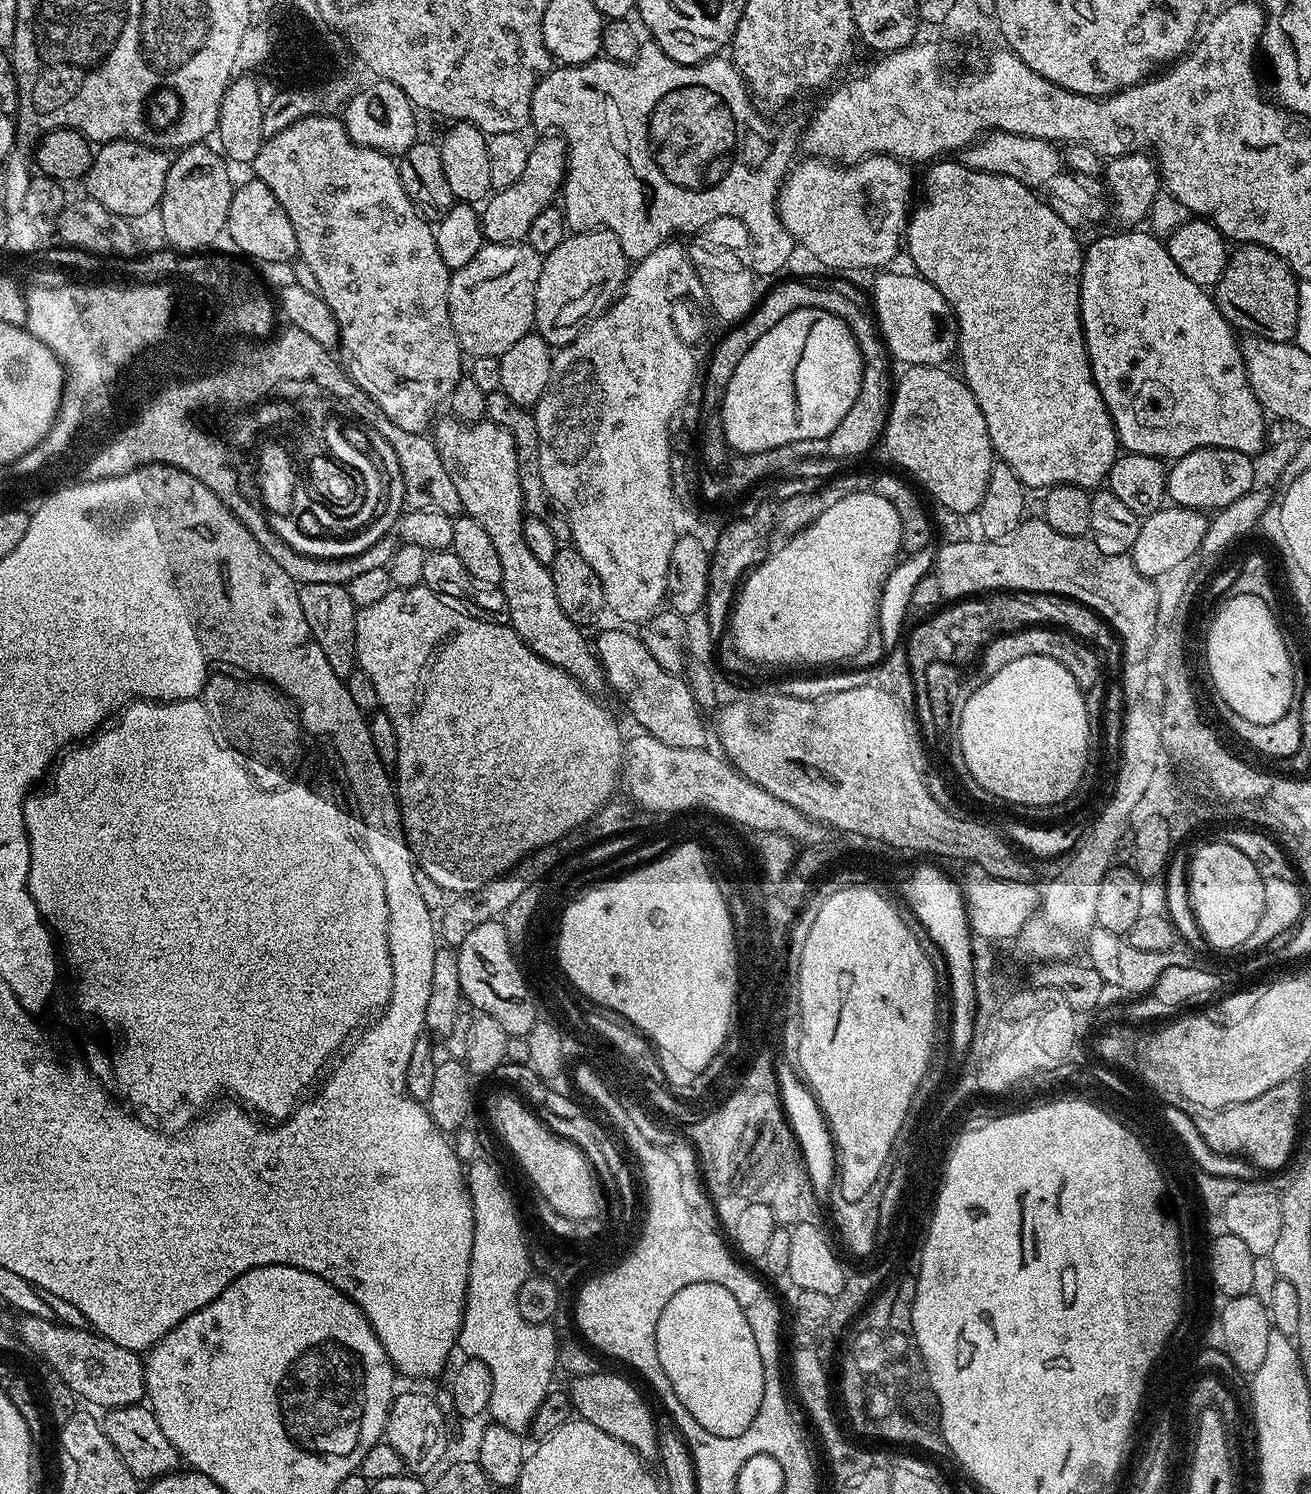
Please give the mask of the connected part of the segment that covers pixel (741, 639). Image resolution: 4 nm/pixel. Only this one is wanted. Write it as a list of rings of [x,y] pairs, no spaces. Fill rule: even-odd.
[[[855,492],[843,496],[838,502],[828,504],[825,512],[815,517],[811,524],[798,533],[795,533],[777,552],[763,557],[747,573],[746,579],[739,585],[738,595],[735,597],[734,607],[730,613],[730,639],[733,648],[744,657],[745,661],[756,664],[836,664],[839,660],[848,660],[856,656],[868,644],[868,639],[874,636],[874,625],[877,623],[877,608],[880,604],[880,595],[889,574],[898,563],[901,555],[900,539],[902,538],[902,522],[898,518],[898,510],[873,492]]]

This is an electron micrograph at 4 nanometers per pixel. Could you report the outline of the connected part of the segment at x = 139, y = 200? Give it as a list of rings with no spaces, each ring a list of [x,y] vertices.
[[[110,140],[95,149],[92,164],[82,184],[88,187],[87,195],[102,202],[106,210],[125,218],[155,213],[166,186],[170,156],[167,151],[139,144],[133,140]]]

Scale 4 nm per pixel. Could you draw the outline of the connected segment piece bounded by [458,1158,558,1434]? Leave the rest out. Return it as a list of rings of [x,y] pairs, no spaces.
[[[476,1158],[467,1165],[466,1183],[468,1192],[472,1195],[472,1217],[474,1218],[474,1238],[472,1239],[472,1253],[470,1254],[470,1274],[468,1275],[468,1289],[466,1290],[466,1298],[464,1299],[464,1317],[460,1323],[460,1334],[458,1337],[459,1351],[464,1351],[465,1357],[473,1360],[481,1360],[486,1362],[486,1366],[490,1366],[490,1378],[494,1378],[494,1391],[490,1393],[490,1402],[488,1403],[488,1412],[491,1419],[497,1424],[501,1424],[506,1429],[519,1434],[524,1434],[532,1427],[532,1419],[538,1410],[538,1406],[542,1406],[542,1398],[546,1398],[546,1394],[553,1387],[552,1375],[558,1372],[558,1339],[556,1340],[556,1332],[552,1329],[551,1323],[547,1324],[531,1324],[526,1322],[526,1318],[522,1318],[522,1314],[518,1314],[518,1290],[522,1290],[522,1282],[526,1282],[526,1278],[530,1275],[530,1263],[528,1254],[528,1243],[525,1240],[525,1232],[522,1221],[517,1212],[517,1201],[512,1201],[512,1188],[509,1183],[501,1183],[499,1176],[493,1172],[492,1167],[484,1164],[480,1159]]]

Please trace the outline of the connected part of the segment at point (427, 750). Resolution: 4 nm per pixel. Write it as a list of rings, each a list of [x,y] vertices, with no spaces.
[[[422,582],[413,588],[393,586],[378,602],[359,609],[356,613],[356,663],[359,671],[374,682],[374,694],[378,694],[379,711],[385,712],[394,722],[394,734],[398,738],[398,758],[394,765],[396,800],[400,803],[400,817],[404,837],[412,851],[416,867],[425,877],[429,876],[448,894],[463,894],[486,886],[494,878],[510,872],[523,858],[537,852],[542,846],[558,842],[570,830],[580,828],[593,814],[599,812],[613,799],[612,791],[622,780],[626,759],[626,740],[620,737],[620,728],[604,704],[591,696],[589,689],[566,670],[546,662],[512,628],[511,624],[495,624],[464,612],[448,603]]]

